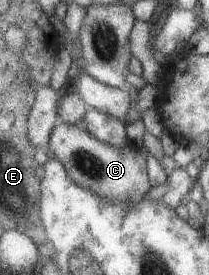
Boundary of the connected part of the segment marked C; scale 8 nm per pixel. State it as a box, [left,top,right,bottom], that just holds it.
[47,117,151,204]

